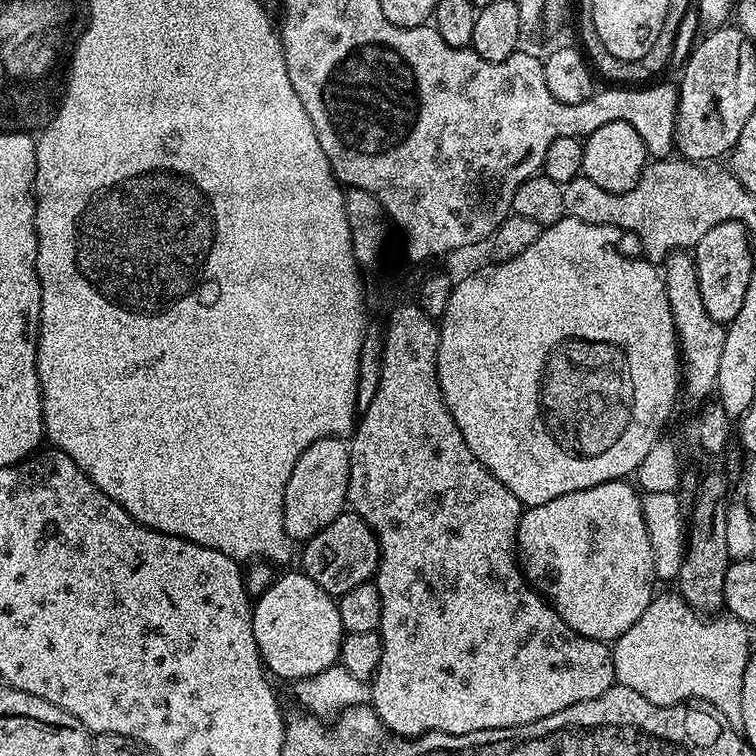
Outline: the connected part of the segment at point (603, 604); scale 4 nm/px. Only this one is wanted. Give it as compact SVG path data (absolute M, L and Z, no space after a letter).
M627 479L602 482L586 490L562 494L562 498L542 502L542 506L524 508L516 535L518 560L528 583L552 605L566 626L586 638L605 642L615 642L630 630L630 626L634 626L634 622L638 622L638 618L642 618L654 595L652 587L658 584L654 550L650 546L644 517L644 502L641 493L628 483Z

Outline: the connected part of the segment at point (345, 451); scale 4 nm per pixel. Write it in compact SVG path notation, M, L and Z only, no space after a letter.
M341 437L322 438L310 445L302 458L298 458L290 482L286 482L284 525L289 538L294 542L307 542L311 536L330 526L330 522L345 511L349 482L350 448Z

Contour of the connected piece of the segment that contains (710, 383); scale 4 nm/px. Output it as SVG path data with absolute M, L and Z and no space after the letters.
M677 250L667 257L662 264L664 289L670 302L670 310L676 327L678 351L682 361L682 392L692 400L704 402L715 393L718 378L718 362L722 359L722 342L724 341L725 325L719 324L710 314L706 314L706 306L702 306L702 296L698 290L698 274L696 261L687 251Z

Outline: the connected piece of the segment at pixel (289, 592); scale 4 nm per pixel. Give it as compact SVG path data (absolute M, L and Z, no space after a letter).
M300 570L288 572L285 576L277 575L269 588L261 596L255 597L252 605L252 629L265 669L273 677L281 676L284 680L290 680L289 682L309 679L335 665L340 659L340 643L346 635L336 600L326 590L322 590L318 582L314 582Z

